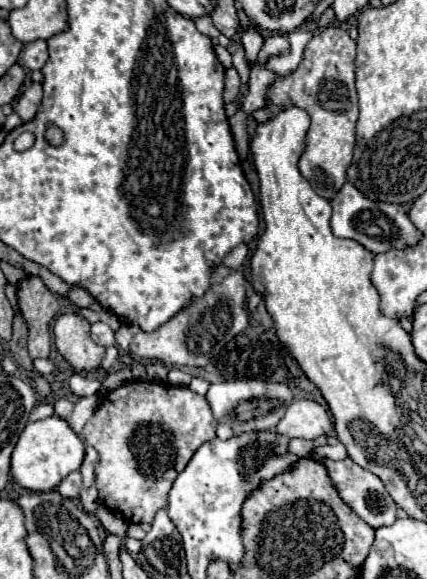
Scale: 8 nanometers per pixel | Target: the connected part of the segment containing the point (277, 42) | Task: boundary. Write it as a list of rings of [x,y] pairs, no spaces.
[[[271,35],[271,37],[265,41],[263,49],[259,51],[257,61],[259,61],[259,63],[263,63],[263,61],[265,61],[265,57],[269,57],[269,55],[277,55],[277,53],[287,51],[287,49],[289,49],[289,41],[287,41],[287,37],[281,37],[281,35]]]

